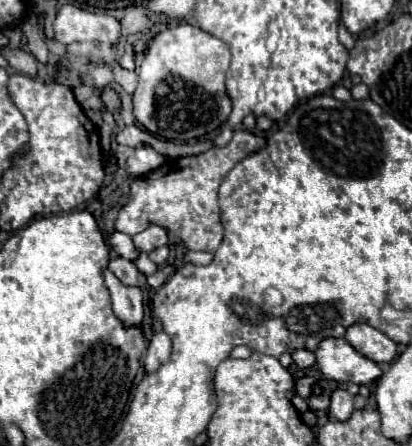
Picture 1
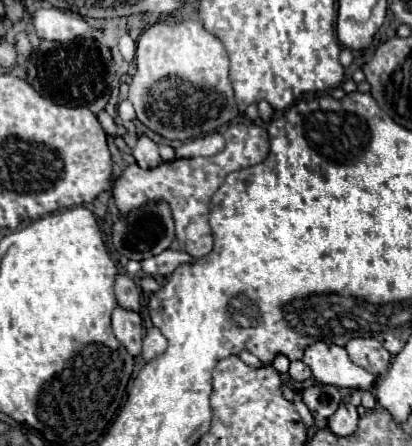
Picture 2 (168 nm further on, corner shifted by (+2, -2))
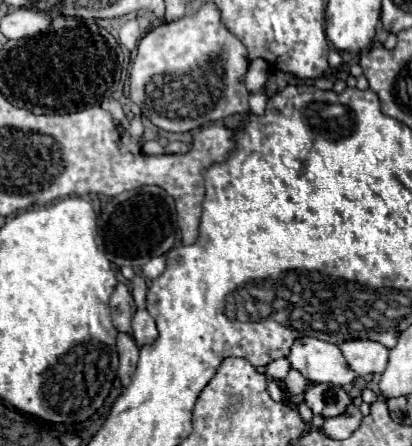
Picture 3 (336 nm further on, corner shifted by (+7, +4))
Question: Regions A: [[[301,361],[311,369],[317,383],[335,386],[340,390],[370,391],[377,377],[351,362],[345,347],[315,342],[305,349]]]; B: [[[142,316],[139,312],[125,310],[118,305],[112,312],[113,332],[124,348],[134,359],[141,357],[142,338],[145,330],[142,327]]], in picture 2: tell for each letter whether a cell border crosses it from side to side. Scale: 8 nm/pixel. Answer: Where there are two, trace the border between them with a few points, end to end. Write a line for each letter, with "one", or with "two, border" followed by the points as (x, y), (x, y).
A: one
B: one

